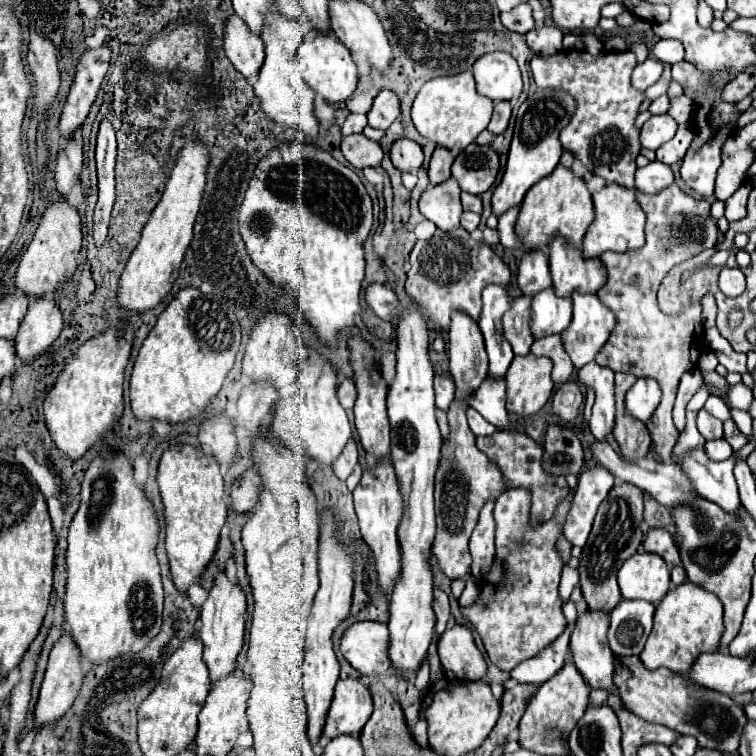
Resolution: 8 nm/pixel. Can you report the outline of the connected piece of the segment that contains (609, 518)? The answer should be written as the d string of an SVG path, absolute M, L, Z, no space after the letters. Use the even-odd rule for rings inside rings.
M630 483L614 485L614 489L608 493L608 497L602 501L596 513L590 537L586 545L582 547L582 557L580 557L580 567L578 567L582 595L590 611L610 613L622 601L616 577L622 563L628 557L632 557L638 545L642 543L640 523L642 523L642 491Z

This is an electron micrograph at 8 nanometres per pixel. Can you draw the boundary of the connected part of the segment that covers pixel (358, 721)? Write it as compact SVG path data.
M346 677L336 683L332 707L324 725L324 735L338 737L360 731L372 715L372 697L358 677Z

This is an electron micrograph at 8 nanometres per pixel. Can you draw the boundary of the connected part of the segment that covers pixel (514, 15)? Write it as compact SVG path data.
M522 3L518 7L514 7L512 11L508 13L502 13L500 15L502 19L502 25L510 31L516 31L516 33L528 33L530 29L534 29L534 19L532 19L532 9L528 3Z

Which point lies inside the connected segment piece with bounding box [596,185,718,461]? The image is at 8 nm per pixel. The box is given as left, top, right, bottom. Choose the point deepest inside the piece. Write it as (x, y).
(645, 341)

